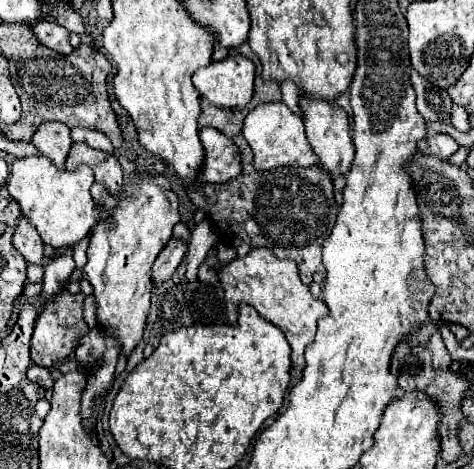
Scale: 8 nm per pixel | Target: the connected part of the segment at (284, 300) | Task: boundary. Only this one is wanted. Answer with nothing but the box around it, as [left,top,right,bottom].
[218,247,328,383]

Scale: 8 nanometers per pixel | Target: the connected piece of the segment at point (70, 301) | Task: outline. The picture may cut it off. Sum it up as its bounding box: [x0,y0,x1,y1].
[30,289,90,369]

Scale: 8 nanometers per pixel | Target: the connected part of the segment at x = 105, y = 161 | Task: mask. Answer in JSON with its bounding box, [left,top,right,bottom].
[66,143,124,195]

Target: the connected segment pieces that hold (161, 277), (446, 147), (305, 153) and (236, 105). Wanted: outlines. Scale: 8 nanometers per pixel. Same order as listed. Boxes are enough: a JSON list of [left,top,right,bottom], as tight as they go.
[[152,237,188,285],[418,135,458,159],[242,101,318,171],[194,55,256,109]]

